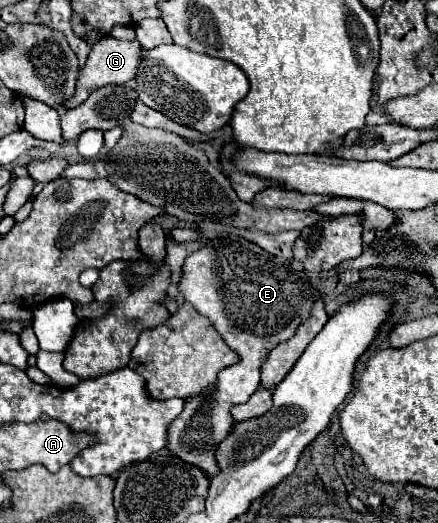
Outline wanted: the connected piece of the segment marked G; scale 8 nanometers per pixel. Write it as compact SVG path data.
M102 37L98 43L92 45L92 51L88 55L86 65L80 69L76 93L74 93L72 99L64 101L64 109L72 109L72 107L80 105L82 101L88 99L88 95L94 89L100 89L104 85L120 85L120 83L134 79L136 67L140 63L140 55L142 55L142 49L140 49L138 41L120 41L120 39L114 39L114 37Z

